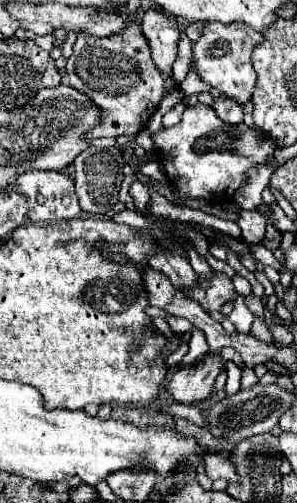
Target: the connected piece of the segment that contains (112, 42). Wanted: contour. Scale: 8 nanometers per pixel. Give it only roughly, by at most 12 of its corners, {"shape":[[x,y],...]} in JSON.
{"shape":[[138,18],[78,36],[68,84],[100,120],[88,138],[136,136],[164,98]]}

